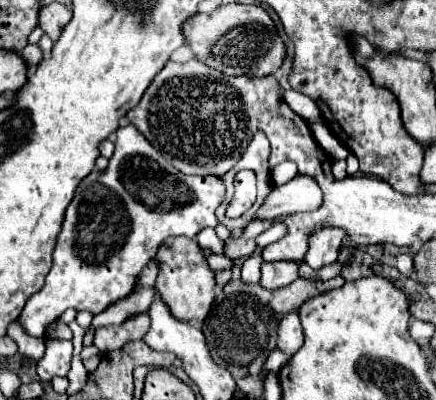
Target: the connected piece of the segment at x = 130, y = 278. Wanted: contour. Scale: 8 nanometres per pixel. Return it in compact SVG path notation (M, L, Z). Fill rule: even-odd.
M119 127L115 153L109 159L105 171L93 171L87 175L79 189L75 191L73 201L69 203L63 219L57 245L53 249L53 265L45 277L45 285L39 293L29 297L17 323L31 337L45 337L51 323L55 323L61 313L69 307L77 311L91 311L93 315L105 311L111 303L127 297L137 281L137 275L143 271L149 259L153 259L167 237L195 237L205 227L217 227L215 211L225 199L225 183L215 175L183 175L179 169L171 167L159 151L133 127Z

